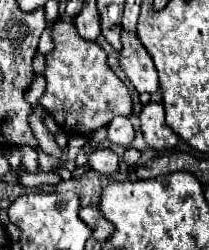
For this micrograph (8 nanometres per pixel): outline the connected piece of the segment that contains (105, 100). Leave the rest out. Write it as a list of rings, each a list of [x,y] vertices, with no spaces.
[[[59,19],[53,25],[53,51],[45,55],[45,81],[47,89],[39,99],[39,105],[55,119],[67,137],[79,137],[79,133],[93,133],[107,125],[117,115],[131,115],[133,101],[125,83],[113,73],[107,63],[107,53],[95,43],[85,41],[73,21]]]

